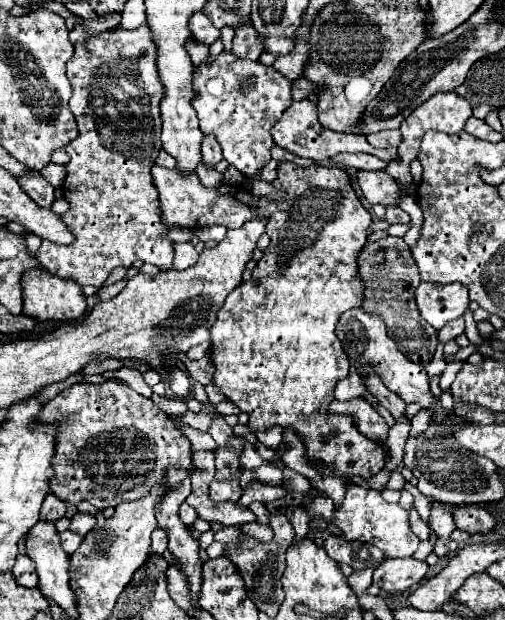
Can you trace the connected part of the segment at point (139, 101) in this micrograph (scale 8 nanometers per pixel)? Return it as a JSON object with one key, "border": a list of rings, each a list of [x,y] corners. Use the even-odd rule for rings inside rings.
{"border":[[[148,22],[134,30],[116,26],[112,32],[102,32],[84,40],[84,44],[74,44],[74,56],[66,64],[66,74],[74,88],[70,110],[78,122],[80,134],[66,146],[70,162],[66,166],[66,180],[62,188],[66,200],[70,202],[70,210],[62,216],[62,222],[76,236],[76,242],[60,246],[42,240],[42,246],[36,252],[42,268],[60,278],[70,278],[80,286],[92,284],[96,288],[104,284],[114,268],[130,268],[134,260],[154,264],[160,270],[172,270],[174,240],[168,238],[168,228],[160,220],[158,190],[154,188],[150,176],[150,168],[162,148],[160,100],[164,98],[164,86],[160,84],[160,74],[156,72],[156,44],[152,44]]]}

